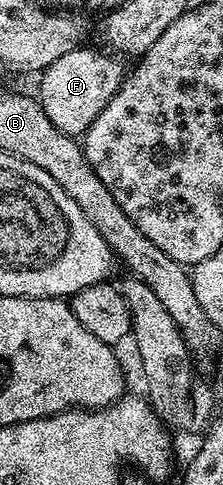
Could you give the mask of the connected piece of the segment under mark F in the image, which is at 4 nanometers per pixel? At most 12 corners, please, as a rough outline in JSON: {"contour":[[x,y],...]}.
{"contour":[[80,46],[38,77],[49,122],[82,137],[125,68]]}

